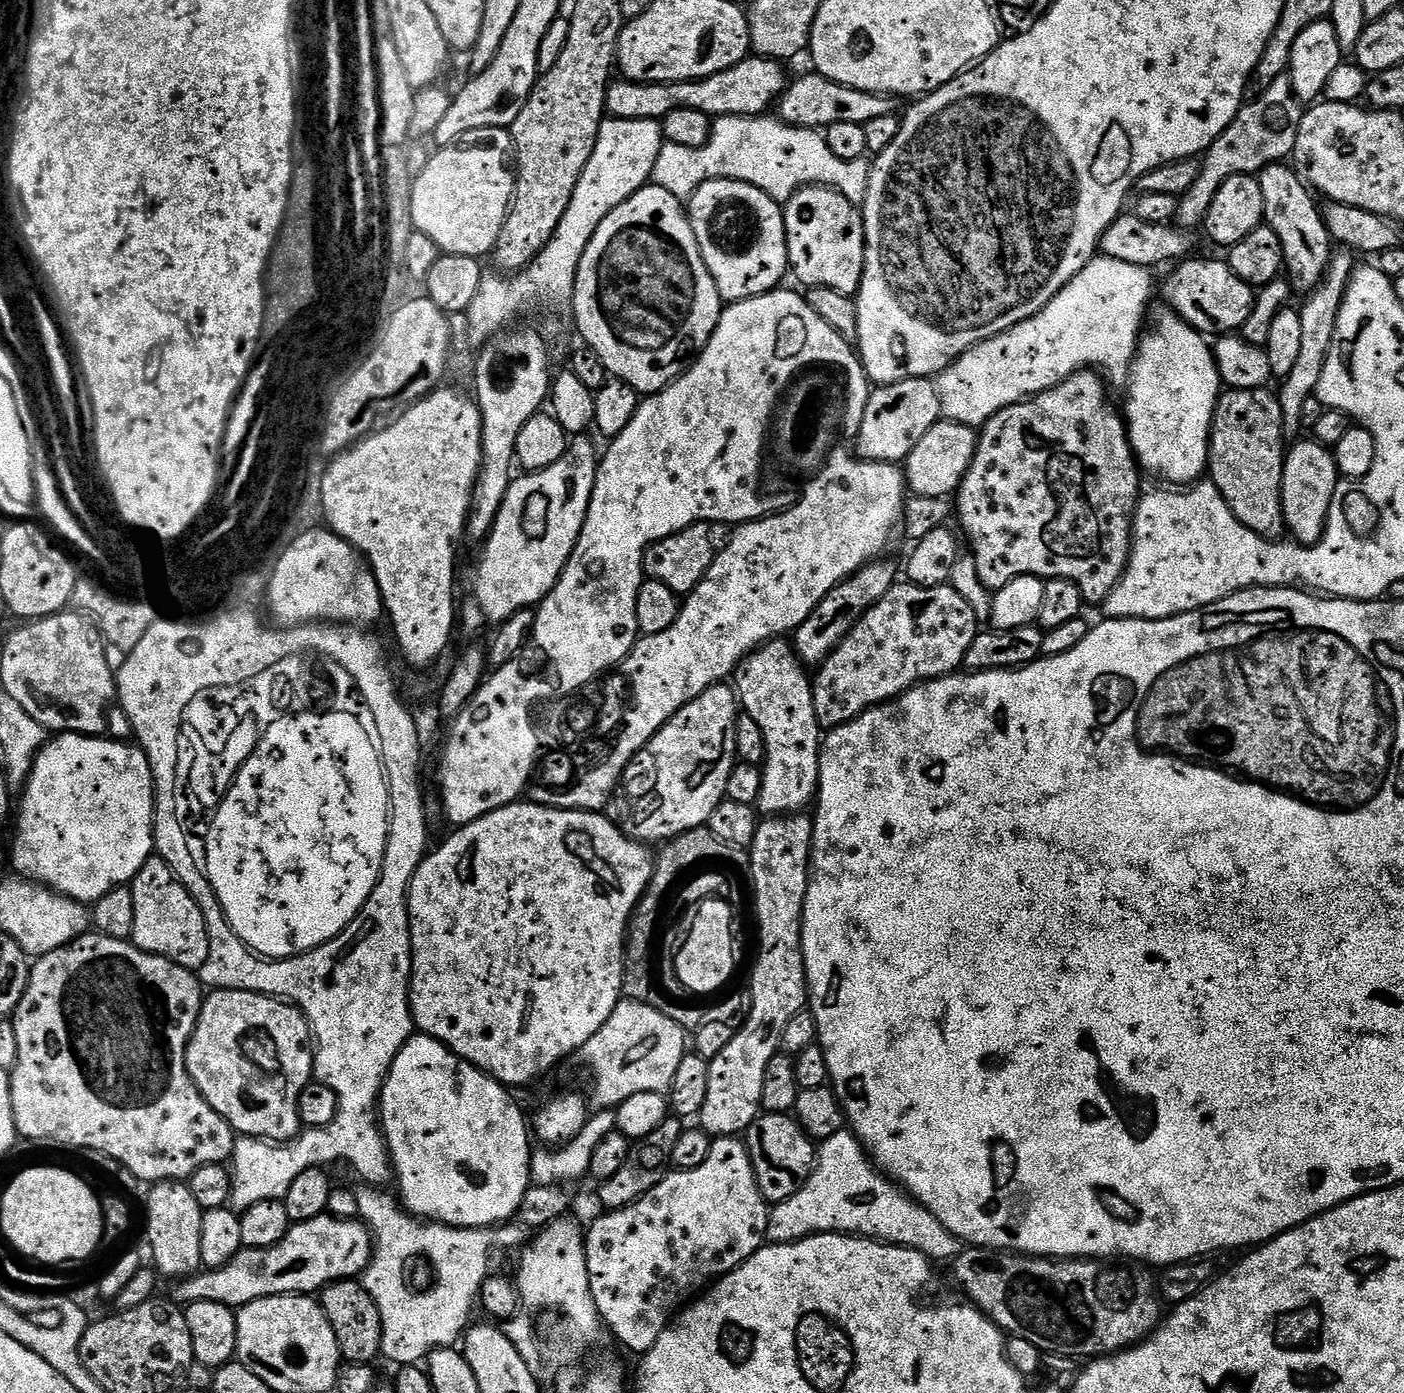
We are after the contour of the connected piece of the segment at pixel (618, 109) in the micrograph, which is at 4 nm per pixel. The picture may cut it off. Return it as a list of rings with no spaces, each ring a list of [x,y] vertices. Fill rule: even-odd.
[[[749,58],[730,70],[715,72],[705,80],[679,84],[635,84],[623,78],[609,83],[604,106],[609,117],[617,120],[659,120],[679,108],[693,108],[713,118],[718,116],[759,116],[777,103],[786,87],[784,72],[775,60]]]

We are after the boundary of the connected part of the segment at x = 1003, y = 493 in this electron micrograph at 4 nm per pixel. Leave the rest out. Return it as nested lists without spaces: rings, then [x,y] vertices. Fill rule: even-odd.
[[[1099,371],[1075,372],[1073,376],[1058,382],[1058,386],[1050,390],[1022,399],[1017,404],[995,409],[992,417],[979,429],[970,470],[966,470],[959,488],[954,493],[954,512],[957,517],[960,515],[960,524],[965,532],[963,535],[965,537],[968,535],[972,539],[970,555],[978,568],[978,578],[989,590],[1006,586],[1006,582],[1019,576],[1039,576],[1044,580],[1069,580],[1074,582],[1074,586],[1078,586],[1078,590],[1082,590],[1085,605],[1100,606],[1112,593],[1114,586],[1118,586],[1128,565],[1128,555],[1132,553],[1132,519],[1136,516],[1136,504],[1142,495],[1142,487],[1140,488],[1142,472],[1137,465],[1136,457],[1132,454],[1132,443],[1128,440],[1125,421],[1118,408],[1108,401],[1107,391],[1109,392],[1109,389]]]

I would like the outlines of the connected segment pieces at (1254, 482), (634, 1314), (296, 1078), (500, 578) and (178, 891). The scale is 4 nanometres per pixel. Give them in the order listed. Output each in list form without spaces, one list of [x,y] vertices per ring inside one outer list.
[[[1267,387],[1254,390],[1225,391],[1216,402],[1216,413],[1212,418],[1212,433],[1208,439],[1208,471],[1210,483],[1222,494],[1226,506],[1254,534],[1267,540],[1279,541],[1285,535],[1284,511],[1282,510],[1282,474],[1286,455],[1286,433],[1282,406],[1275,391],[1268,392]]]
[[[722,1136],[713,1139],[710,1146],[710,1155],[706,1157],[706,1162],[698,1166],[698,1170],[686,1170],[678,1172],[669,1171],[664,1179],[654,1186],[638,1202],[630,1206],[620,1208],[617,1212],[605,1211],[604,1216],[600,1216],[592,1225],[587,1225],[584,1238],[584,1249],[586,1250],[586,1266],[590,1274],[590,1294],[594,1298],[596,1308],[600,1311],[600,1319],[603,1327],[608,1328],[616,1335],[616,1340],[624,1348],[629,1348],[635,1354],[643,1354],[658,1342],[658,1334],[672,1323],[674,1317],[695,1297],[703,1293],[713,1282],[725,1276],[727,1272],[733,1272],[742,1262],[746,1262],[752,1257],[759,1248],[763,1248],[768,1235],[768,1217],[770,1215],[770,1205],[764,1196],[760,1193],[760,1187],[756,1181],[756,1171],[750,1162],[747,1143],[743,1139],[735,1136]]]
[[[226,988],[205,995],[200,1017],[188,1043],[188,1073],[204,1100],[224,1117],[232,1131],[269,1142],[287,1142],[302,1131],[298,1114],[298,1098],[314,1080],[314,1041],[312,1027],[304,1013],[294,1004],[275,996],[242,992]]]
[[[584,438],[577,440],[580,440],[577,444],[576,441],[569,443],[568,453],[558,458],[554,466],[517,475],[509,484],[494,526],[483,541],[484,553],[476,564],[476,577],[472,580],[472,604],[480,611],[481,617],[468,616],[465,620],[463,617],[463,627],[465,624],[468,628],[480,628],[484,620],[491,626],[499,626],[523,608],[535,609],[556,585],[580,537],[596,481],[598,448],[596,452],[595,446],[587,444]]]
[[[154,854],[132,879],[134,894],[134,930],[131,943],[155,956],[164,956],[183,968],[198,970],[210,954],[208,923],[198,902],[177,880],[172,868],[159,854]]]

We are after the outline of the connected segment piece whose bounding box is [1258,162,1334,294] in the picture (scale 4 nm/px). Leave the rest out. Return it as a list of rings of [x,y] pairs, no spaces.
[[[1284,162],[1271,164],[1258,173],[1262,186],[1264,224],[1272,228],[1282,242],[1284,272],[1291,287],[1295,291],[1297,288],[1300,294],[1307,294],[1313,292],[1323,280],[1324,271],[1327,270],[1334,251],[1334,241],[1328,235],[1321,205],[1316,205],[1317,197],[1310,191],[1301,173],[1295,167],[1287,168],[1288,166]]]

